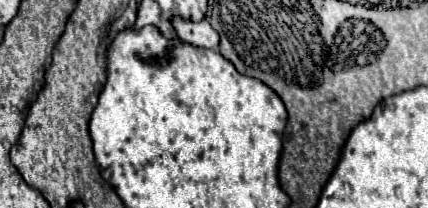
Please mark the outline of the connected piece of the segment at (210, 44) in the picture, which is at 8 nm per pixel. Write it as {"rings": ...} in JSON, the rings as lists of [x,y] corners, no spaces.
{"rings":[[[172,16],[170,24],[174,26],[176,34],[184,42],[190,42],[190,44],[202,46],[202,48],[212,48],[212,50],[218,48],[218,32],[210,26],[210,22],[206,18],[200,22],[190,22],[180,16]]]}

